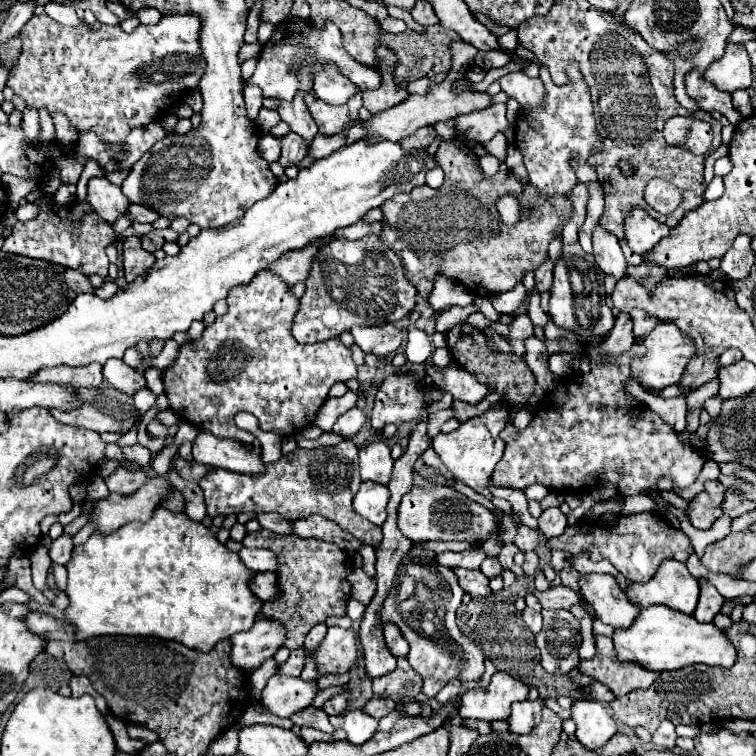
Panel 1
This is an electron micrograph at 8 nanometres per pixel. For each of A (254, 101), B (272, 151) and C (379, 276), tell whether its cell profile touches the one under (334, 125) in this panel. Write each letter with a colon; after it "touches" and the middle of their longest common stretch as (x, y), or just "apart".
A: apart
B: apart
C: apart

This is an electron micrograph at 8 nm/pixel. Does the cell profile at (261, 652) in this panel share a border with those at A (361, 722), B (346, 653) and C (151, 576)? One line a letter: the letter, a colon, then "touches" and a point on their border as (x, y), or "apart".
A: apart
B: apart
C: touches (244, 630)

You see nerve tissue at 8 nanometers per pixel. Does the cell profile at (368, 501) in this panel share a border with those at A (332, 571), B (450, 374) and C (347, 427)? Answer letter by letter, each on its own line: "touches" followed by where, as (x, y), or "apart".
A: apart
B: apart
C: apart

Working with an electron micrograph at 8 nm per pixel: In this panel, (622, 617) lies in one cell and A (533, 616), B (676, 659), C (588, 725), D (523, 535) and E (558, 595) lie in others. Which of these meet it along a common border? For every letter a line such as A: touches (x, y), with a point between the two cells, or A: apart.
A: apart
B: touches (631, 623)
C: apart
D: apart
E: touches (583, 598)

